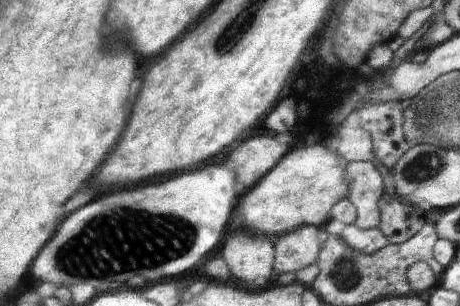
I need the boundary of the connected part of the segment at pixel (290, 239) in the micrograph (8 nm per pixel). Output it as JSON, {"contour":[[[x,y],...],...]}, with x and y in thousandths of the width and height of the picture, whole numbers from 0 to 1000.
{"contour":[[[654,735],[637,758],[600,775],[600,879],[609,892],[646,892],[689,853],[696,833],[693,745]]]}

